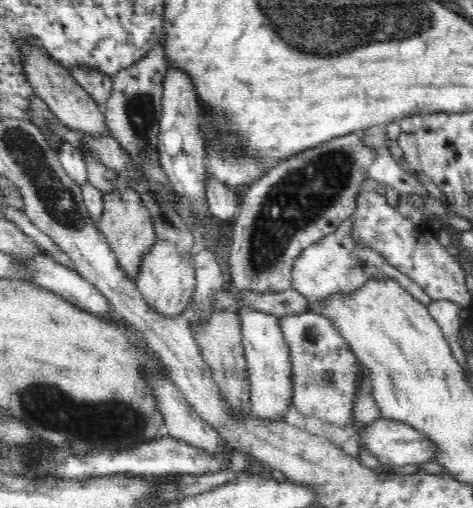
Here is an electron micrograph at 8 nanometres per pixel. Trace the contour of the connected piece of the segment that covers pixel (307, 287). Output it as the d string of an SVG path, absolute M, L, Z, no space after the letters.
M353 214L344 220L334 233L325 236L319 243L304 248L302 255L292 265L291 288L303 294L312 304L326 300L330 294L348 294L362 288L368 280L389 278L397 280L416 300L428 305L433 300L411 278L390 265L379 252L355 245L351 237Z

